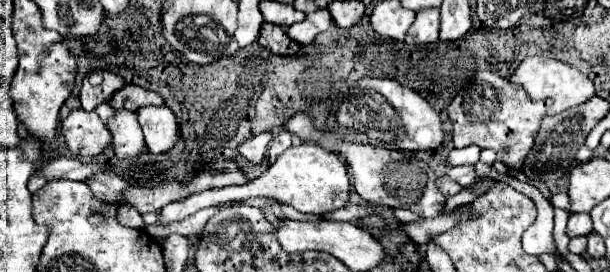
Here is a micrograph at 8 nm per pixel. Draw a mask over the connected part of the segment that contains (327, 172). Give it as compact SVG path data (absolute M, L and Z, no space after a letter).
M300 143L292 145L288 151L284 151L274 165L268 167L266 173L260 177L238 185L238 187L222 187L222 189L210 189L202 193L194 193L186 197L184 201L170 203L160 211L160 223L168 221L182 221L184 217L194 215L196 211L210 207L210 205L220 205L228 201L242 201L246 197L270 197L276 199L284 205L292 205L300 213L314 213L314 215L324 215L330 211L336 211L340 207L346 207L350 199L350 181L348 181L348 169L346 163L340 159L340 155L330 153L316 143Z

